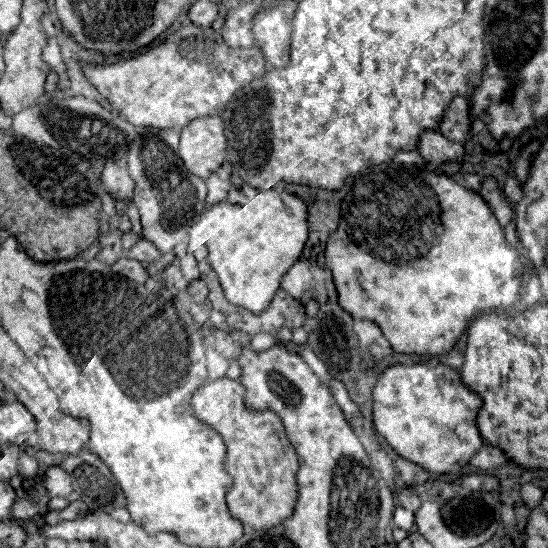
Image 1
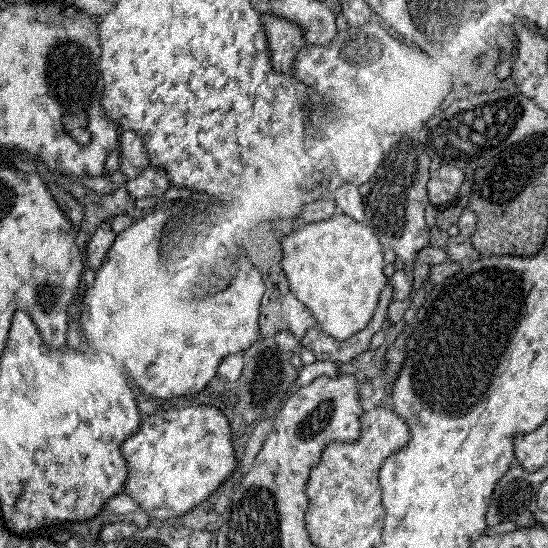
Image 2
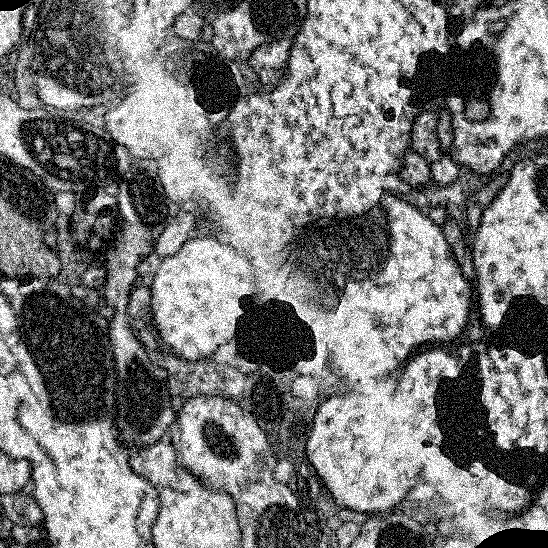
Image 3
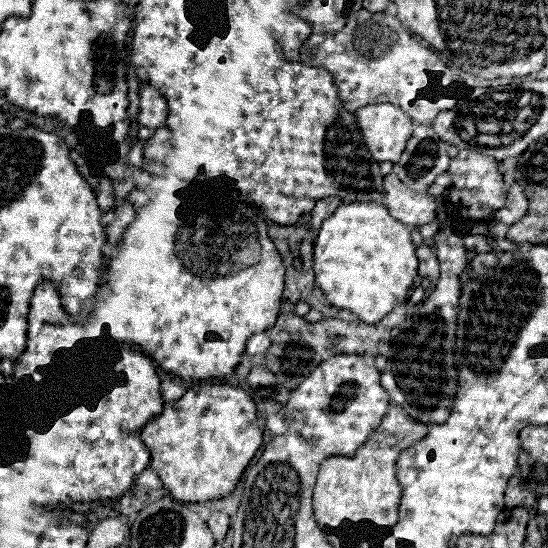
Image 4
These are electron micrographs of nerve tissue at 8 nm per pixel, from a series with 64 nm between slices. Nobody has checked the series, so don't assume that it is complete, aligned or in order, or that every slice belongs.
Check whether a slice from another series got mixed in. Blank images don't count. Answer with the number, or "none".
none

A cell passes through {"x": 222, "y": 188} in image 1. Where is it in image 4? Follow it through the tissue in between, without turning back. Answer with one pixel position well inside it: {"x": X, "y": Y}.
{"x": 417, "y": 209}

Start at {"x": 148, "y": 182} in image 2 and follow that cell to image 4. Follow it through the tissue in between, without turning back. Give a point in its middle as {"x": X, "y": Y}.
{"x": 157, "y": 149}

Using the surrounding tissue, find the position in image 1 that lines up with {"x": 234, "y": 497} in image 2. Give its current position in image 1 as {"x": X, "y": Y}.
{"x": 370, "y": 461}

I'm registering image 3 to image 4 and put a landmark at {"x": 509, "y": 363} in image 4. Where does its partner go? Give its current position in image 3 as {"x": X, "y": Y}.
{"x": 50, "y": 398}

